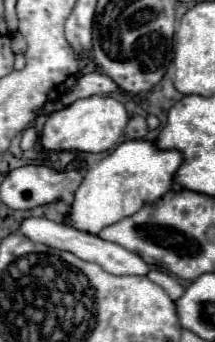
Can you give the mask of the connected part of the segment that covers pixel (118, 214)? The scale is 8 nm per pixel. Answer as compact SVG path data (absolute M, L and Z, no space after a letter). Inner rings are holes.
M143 139L123 141L113 153L109 153L83 175L83 181L75 191L73 203L65 213L63 225L69 225L89 235L101 233L101 229L137 213L147 201L161 199L173 187L173 175L179 165L181 153L175 149L163 151L157 149L155 143Z

